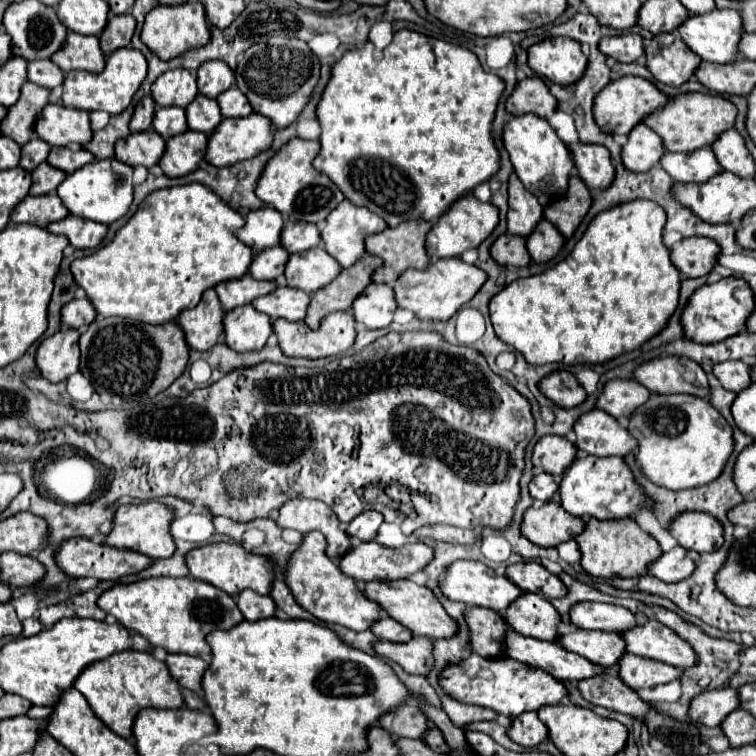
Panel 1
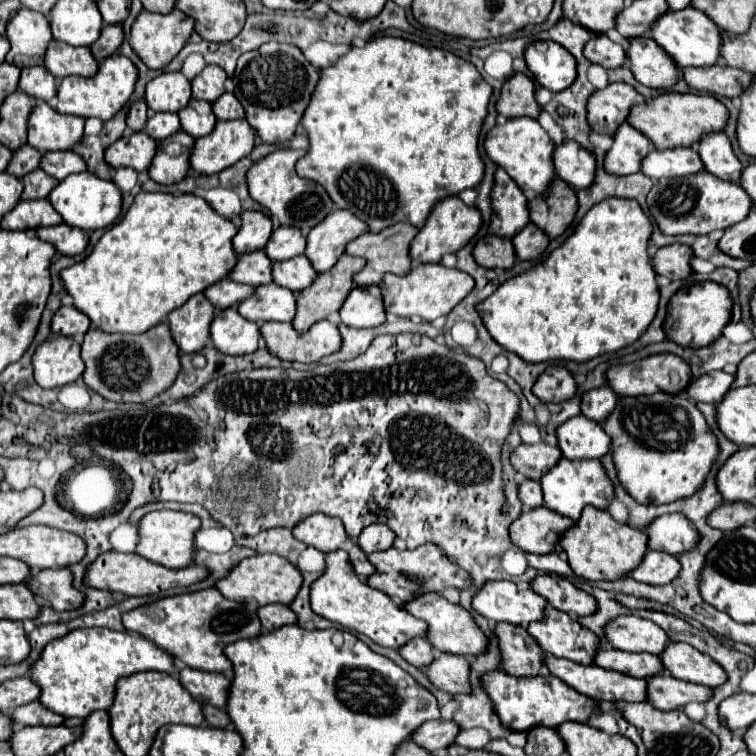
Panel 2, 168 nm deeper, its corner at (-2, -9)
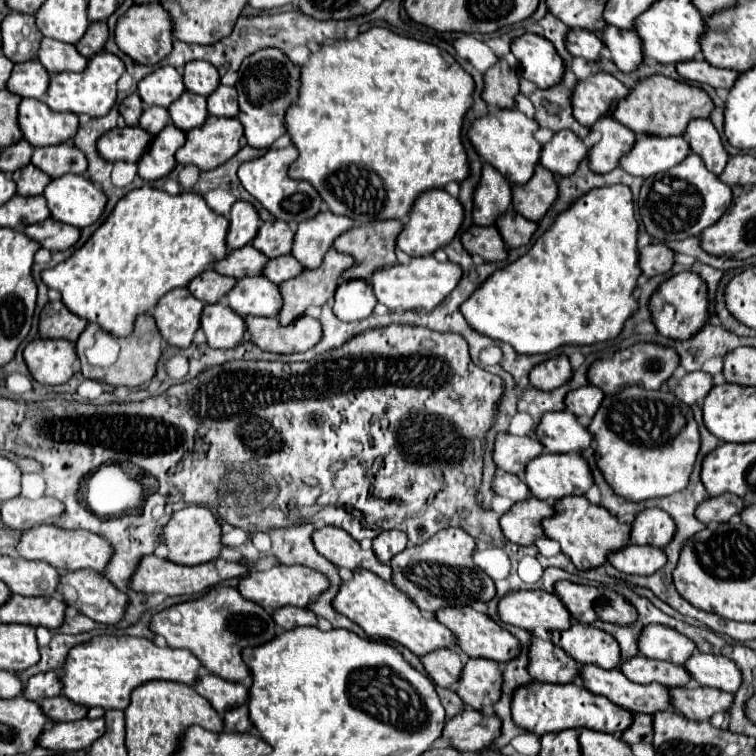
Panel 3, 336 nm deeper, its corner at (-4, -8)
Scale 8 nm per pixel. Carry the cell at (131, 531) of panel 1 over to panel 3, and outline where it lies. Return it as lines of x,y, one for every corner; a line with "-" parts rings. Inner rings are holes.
188,506
172,514
170,522
162,528
162,544
168,548
168,560
174,564
202,564
210,562
220,554
220,526
214,514
204,506

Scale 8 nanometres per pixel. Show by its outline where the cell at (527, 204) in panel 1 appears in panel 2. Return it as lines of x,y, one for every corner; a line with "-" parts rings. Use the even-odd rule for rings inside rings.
500,167
494,173
490,203
492,203
492,217
490,217
488,233
512,239
520,231
520,227
530,223
528,207
526,207
528,201
524,193
518,189
518,185
512,179
508,179
508,173

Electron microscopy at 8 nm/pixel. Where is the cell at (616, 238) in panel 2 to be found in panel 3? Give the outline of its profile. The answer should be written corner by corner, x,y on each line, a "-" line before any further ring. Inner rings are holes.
622,184
594,188
578,198
578,202
570,206
570,212
562,212
556,224
534,242
526,256
498,270
490,282
484,282
462,304
462,314
466,314
474,330
488,334
492,340
508,342
518,354
546,354
564,344
590,346
616,338
626,320
638,310
634,290
640,274
638,220
630,188

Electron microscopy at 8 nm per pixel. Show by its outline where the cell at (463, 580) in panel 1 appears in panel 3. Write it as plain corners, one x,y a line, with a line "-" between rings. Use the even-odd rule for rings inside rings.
514,590
502,596
498,600
498,618
506,624
512,624
524,630
534,630
538,626
546,630
566,630
572,624
572,616
566,610
566,606
560,602
560,598
544,590

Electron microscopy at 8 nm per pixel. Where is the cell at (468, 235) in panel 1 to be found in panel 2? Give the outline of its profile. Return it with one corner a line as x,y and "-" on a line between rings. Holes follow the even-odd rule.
456,195
442,199
440,203
436,203
436,207
432,209
432,215
428,217
428,223
424,223
424,227
420,227
418,235
414,237
414,241
410,245
411,265
440,263
440,259
446,253
456,253
460,247
464,247
478,233
480,225
482,225
482,219
480,219
480,213
476,211
476,207
464,205
460,201
460,197
456,197

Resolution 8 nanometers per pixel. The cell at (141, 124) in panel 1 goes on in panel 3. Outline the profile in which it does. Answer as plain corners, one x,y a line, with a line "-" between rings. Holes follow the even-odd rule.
130,94
122,104
120,104
120,114
124,116
126,124
128,126
136,126
140,116
144,112
144,104
142,104
142,98
138,94

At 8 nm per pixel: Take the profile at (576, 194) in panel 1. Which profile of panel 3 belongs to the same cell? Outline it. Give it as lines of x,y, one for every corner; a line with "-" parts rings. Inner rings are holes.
538,166
524,186
512,186
512,208
532,222
540,222
558,198
558,180
550,170

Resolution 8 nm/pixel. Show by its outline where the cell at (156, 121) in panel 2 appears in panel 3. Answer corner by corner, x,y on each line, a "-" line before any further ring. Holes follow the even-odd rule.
148,106
140,118
140,126
150,134
158,134
160,130
164,130
170,124
170,114
166,108
162,106

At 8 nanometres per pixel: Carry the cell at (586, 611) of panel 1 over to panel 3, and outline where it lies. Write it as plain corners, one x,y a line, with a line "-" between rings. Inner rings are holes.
662,624
644,626
636,638
636,644
642,656
668,660
678,666
682,666
696,652
694,642
690,642
684,634
678,634
676,630

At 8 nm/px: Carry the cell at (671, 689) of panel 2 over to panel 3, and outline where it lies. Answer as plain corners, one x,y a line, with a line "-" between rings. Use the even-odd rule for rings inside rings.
680,686
668,690
672,706
688,720
708,720
714,712
726,712
734,698
734,694
702,686

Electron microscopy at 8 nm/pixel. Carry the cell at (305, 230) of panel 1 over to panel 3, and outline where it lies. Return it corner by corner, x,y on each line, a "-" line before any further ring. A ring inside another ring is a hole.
282,220
264,222
258,230
258,238
254,238
252,246
258,248
268,258
278,258
290,254
294,244
294,232

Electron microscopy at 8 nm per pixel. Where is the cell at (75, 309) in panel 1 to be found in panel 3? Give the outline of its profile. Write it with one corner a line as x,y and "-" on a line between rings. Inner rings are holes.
50,302
40,314
42,338
66,338
70,342
76,342
86,324
88,322
84,318
70,314
64,302

